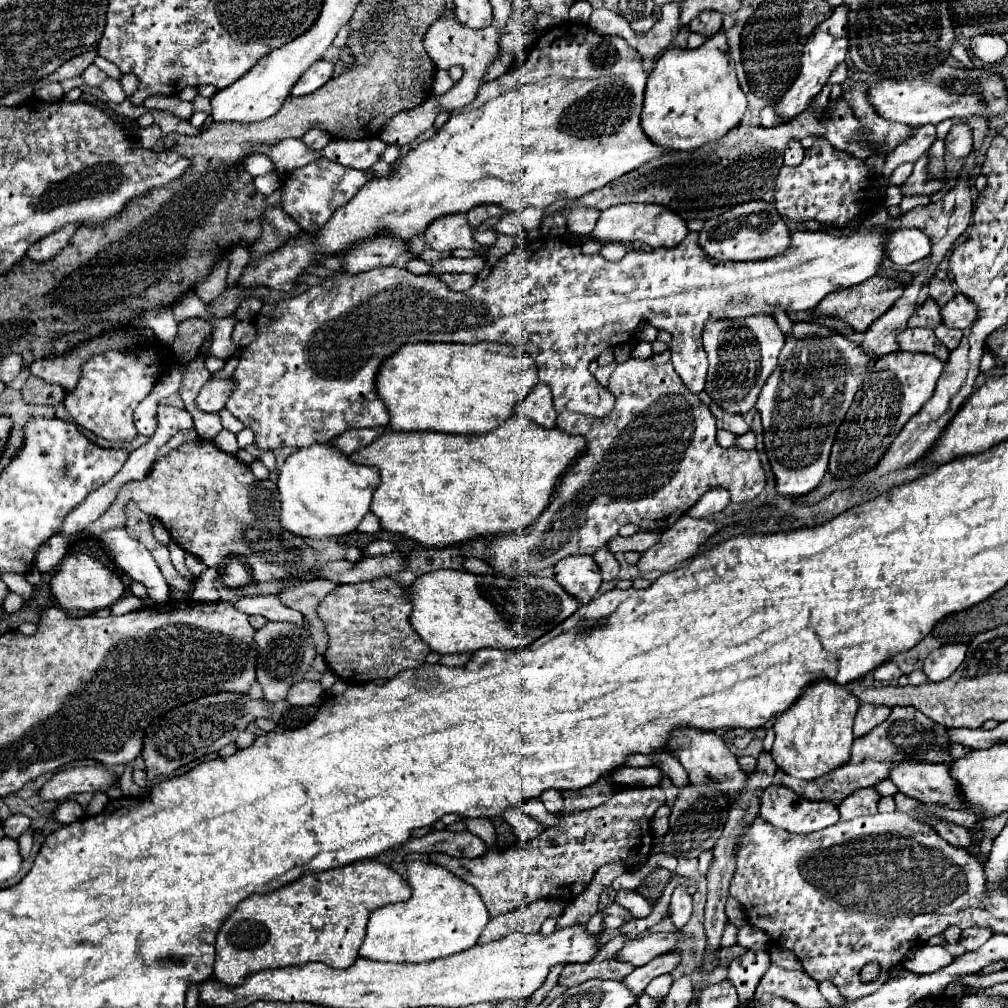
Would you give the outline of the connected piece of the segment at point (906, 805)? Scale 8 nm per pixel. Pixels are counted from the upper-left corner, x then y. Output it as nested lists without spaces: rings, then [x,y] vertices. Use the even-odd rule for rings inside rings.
[[[898,792],[898,794],[894,794],[894,802],[896,802],[896,808],[900,810],[900,812],[908,812],[908,814],[912,814],[914,812],[914,808],[916,808],[916,800],[912,800],[912,798],[908,798],[908,796],[904,796],[902,792]]]

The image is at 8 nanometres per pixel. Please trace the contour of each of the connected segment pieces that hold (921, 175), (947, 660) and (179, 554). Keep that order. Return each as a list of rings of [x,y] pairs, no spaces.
[[[920,156],[914,164],[914,172],[910,174],[910,178],[902,186],[898,186],[902,196],[932,196],[942,188],[944,178],[930,178],[926,172],[926,164],[928,158]]]
[[[950,644],[950,646],[942,646],[934,652],[930,652],[924,658],[922,664],[922,672],[928,676],[928,680],[938,682],[938,680],[946,680],[950,678],[950,674],[964,662],[966,656],[966,646],[964,644]]]
[[[170,540],[168,542],[168,550],[170,550],[170,554],[172,554],[172,564],[176,566],[176,570],[182,574],[182,576],[186,576],[186,578],[192,578],[190,574],[188,574],[188,570],[186,570],[186,566],[184,566],[184,550],[174,542],[174,540]]]

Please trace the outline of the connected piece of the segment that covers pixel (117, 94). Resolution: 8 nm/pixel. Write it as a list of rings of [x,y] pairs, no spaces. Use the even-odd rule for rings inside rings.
[[[106,78],[106,80],[102,82],[100,88],[104,90],[104,94],[106,94],[106,98],[108,98],[110,102],[116,102],[116,104],[122,102],[122,86],[120,86],[118,80],[114,80],[114,78]]]

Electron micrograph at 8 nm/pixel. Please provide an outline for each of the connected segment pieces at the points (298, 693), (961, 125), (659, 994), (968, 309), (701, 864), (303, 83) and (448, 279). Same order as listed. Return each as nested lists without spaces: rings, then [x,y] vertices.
[[[302,680],[300,684],[294,684],[288,692],[288,702],[292,706],[308,706],[314,704],[320,696],[324,694],[320,682],[312,682],[312,680]]]
[[[956,122],[950,134],[946,136],[946,152],[956,158],[964,158],[968,156],[970,150],[972,150],[972,128],[966,122]]]
[[[664,974],[664,976],[658,976],[654,978],[648,986],[646,986],[646,994],[652,996],[652,998],[664,998],[670,990],[670,984],[672,984],[672,976],[670,974]]]
[[[956,294],[946,304],[946,308],[942,308],[944,324],[950,328],[960,328],[960,330],[972,326],[972,320],[976,320],[976,312],[978,308],[964,294]]]
[[[712,850],[702,852],[700,858],[698,858],[698,872],[700,872],[702,876],[706,876],[708,870],[710,870],[710,866],[712,866],[712,862],[714,862],[714,854],[712,853]]]
[[[318,60],[314,62],[302,76],[300,80],[294,84],[292,88],[292,96],[306,96],[316,92],[322,84],[326,84],[332,78],[332,70],[334,66],[326,60]]]
[[[444,272],[444,274],[440,274],[440,280],[444,280],[450,290],[466,292],[476,282],[476,276],[472,276],[472,274],[458,274],[458,272]]]

